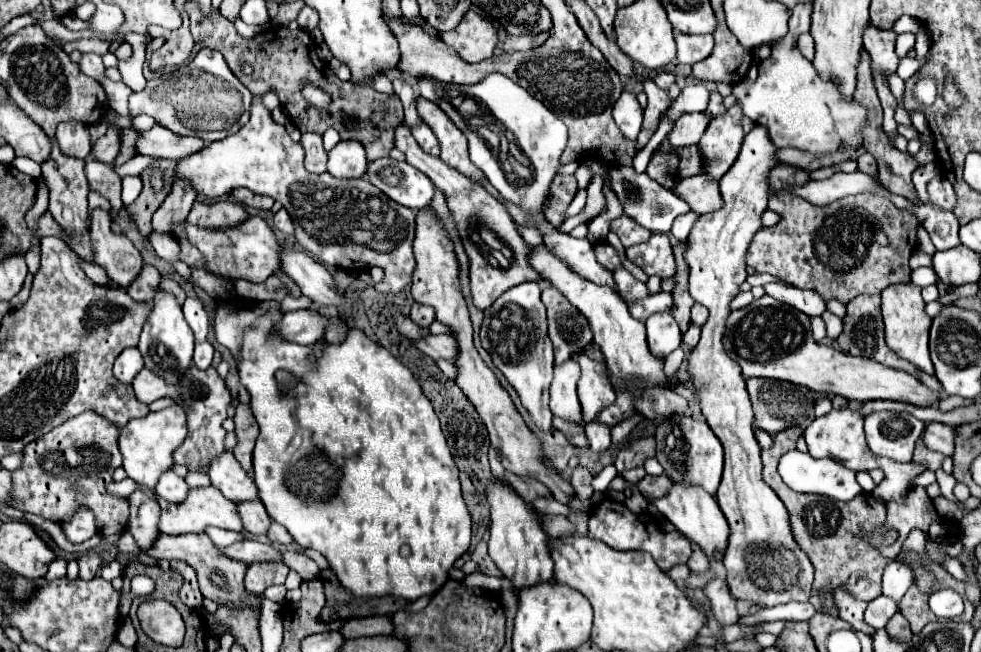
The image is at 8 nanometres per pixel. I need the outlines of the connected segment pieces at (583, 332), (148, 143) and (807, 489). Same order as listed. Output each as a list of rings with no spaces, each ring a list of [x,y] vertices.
[[[555,287],[543,289],[543,305],[547,307],[549,321],[549,337],[555,347],[555,365],[573,357],[581,347],[593,341],[591,329],[587,327],[587,319],[579,315],[575,309]]]
[[[153,125],[151,129],[137,133],[139,137],[135,141],[135,149],[139,155],[149,155],[149,157],[183,159],[205,145],[197,137],[179,137],[161,125]]]
[[[793,449],[781,457],[779,475],[785,481],[785,485],[797,493],[819,493],[819,495],[827,495],[837,501],[851,501],[853,497],[863,493],[861,485],[855,479],[855,471],[843,467],[841,463],[837,463],[833,459],[815,459],[809,453],[801,453],[797,449]]]

